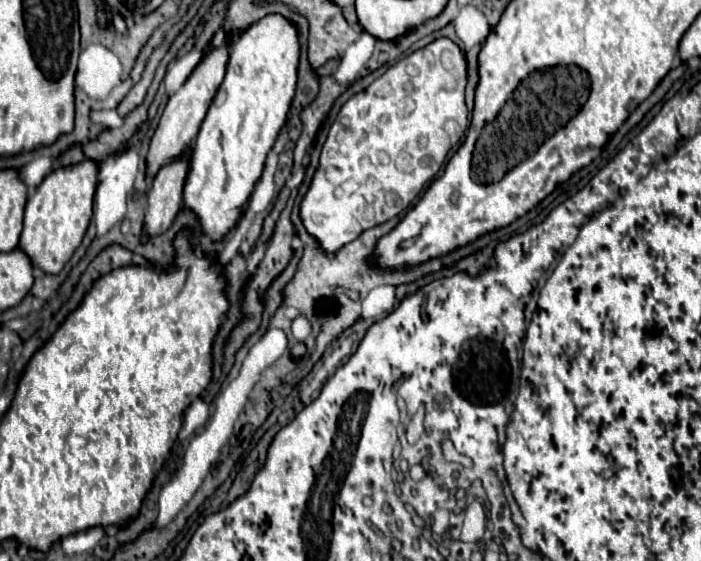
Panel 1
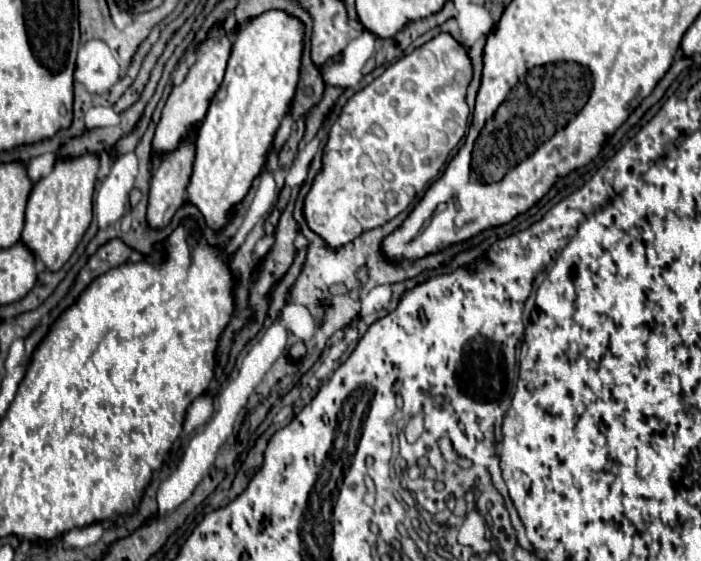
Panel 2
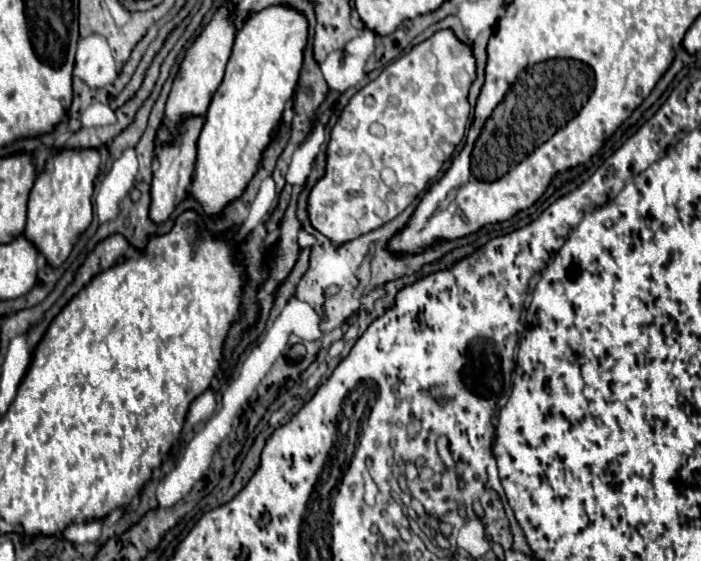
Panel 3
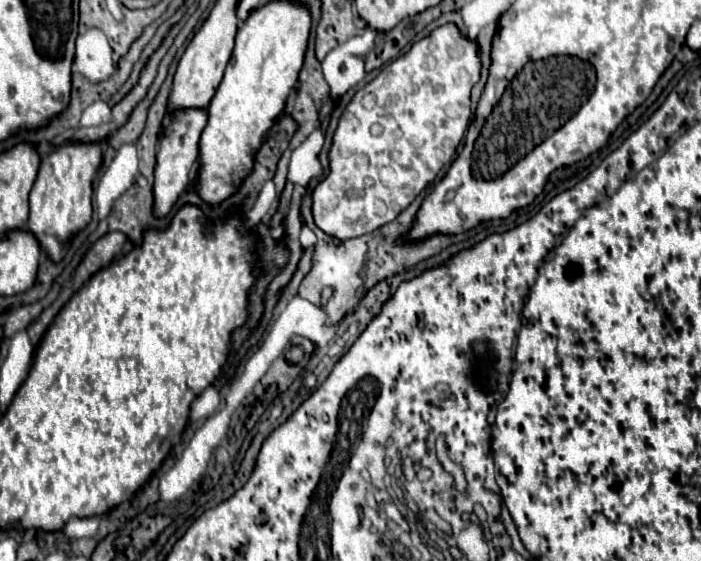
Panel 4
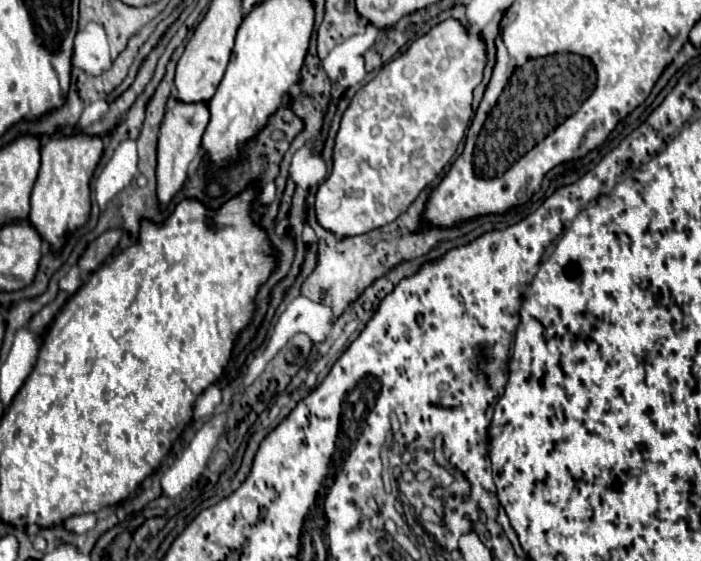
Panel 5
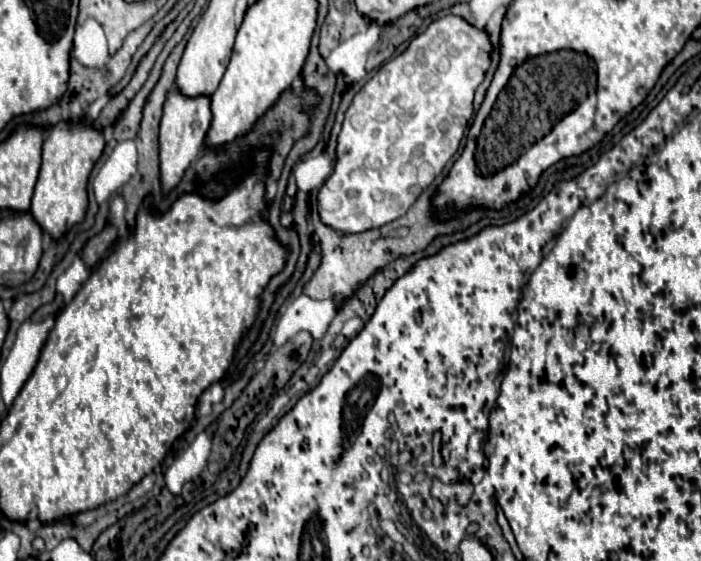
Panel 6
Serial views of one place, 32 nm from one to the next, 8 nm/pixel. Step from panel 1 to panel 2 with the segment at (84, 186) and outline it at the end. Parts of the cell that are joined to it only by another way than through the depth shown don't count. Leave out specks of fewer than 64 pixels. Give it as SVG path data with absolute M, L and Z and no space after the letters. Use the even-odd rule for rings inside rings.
M84 154L76 160L58 162L54 172L44 176L34 188L26 204L26 218L20 242L44 264L46 270L58 272L76 246L80 244L92 220L92 194L98 174L98 156Z

